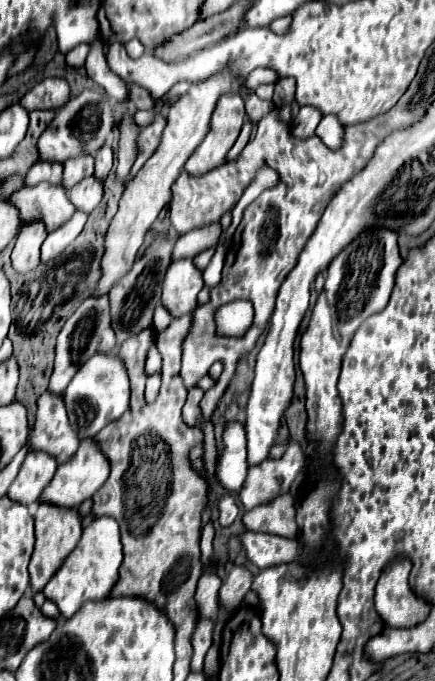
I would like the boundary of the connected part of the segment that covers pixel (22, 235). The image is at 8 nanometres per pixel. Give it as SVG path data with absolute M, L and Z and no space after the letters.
M30 221L20 227L16 245L12 249L12 267L18 273L34 271L40 263L40 245L46 239L48 231L42 221Z

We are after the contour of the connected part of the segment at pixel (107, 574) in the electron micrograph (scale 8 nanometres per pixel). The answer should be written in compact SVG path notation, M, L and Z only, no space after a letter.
M112 517L94 519L84 529L76 549L66 557L62 567L44 587L44 595L46 599L58 605L62 617L70 619L86 601L102 601L110 595L110 589L118 579L120 563L122 563L122 543L120 543L120 531L116 519Z

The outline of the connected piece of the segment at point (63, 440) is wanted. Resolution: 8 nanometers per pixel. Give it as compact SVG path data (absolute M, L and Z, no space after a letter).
M44 393L38 399L38 415L30 433L30 445L34 451L50 453L58 465L74 457L74 449L78 449L78 435L68 423L62 397Z

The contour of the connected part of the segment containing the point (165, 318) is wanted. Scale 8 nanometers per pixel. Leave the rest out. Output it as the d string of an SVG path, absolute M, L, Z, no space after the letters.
M158 305L156 311L154 311L154 323L152 323L154 325L154 333L162 333L170 325L170 321L172 321L170 313L162 305Z

